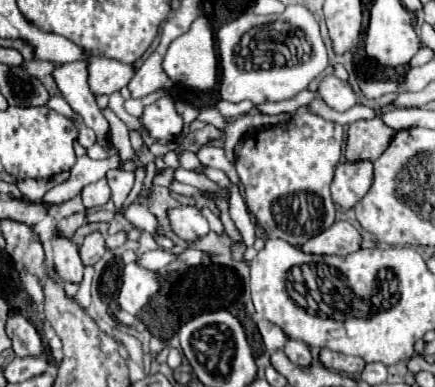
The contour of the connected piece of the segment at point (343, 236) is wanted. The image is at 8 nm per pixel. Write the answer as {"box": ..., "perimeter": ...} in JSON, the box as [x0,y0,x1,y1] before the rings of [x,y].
{"box":[301,222,361,254],"perimeter":[[[335,222],[331,228],[321,232],[315,238],[309,238],[301,250],[305,254],[351,254],[359,250],[361,236],[357,228],[349,222]]]}

